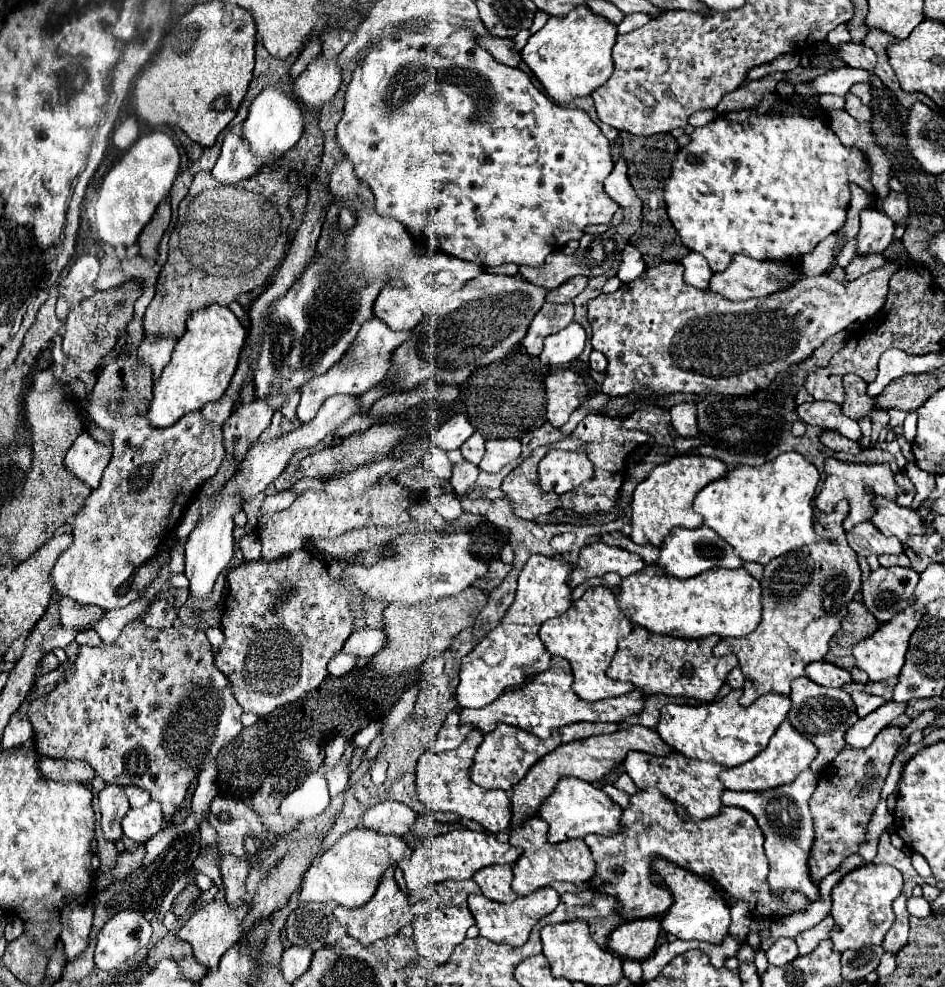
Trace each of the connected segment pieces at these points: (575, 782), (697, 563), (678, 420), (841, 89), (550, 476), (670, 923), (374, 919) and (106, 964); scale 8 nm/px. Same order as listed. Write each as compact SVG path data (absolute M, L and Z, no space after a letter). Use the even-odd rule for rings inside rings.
M561 777L553 797L539 809L539 817L543 817L549 823L549 843L561 843L569 839L583 839L589 833L597 835L615 835L617 831L623 831L621 825L623 809L607 797L607 793L599 787L593 787L587 781L581 781L577 777Z
M703 525L703 527L697 527L697 529L675 527L667 535L667 539L665 539L663 547L661 547L659 565L669 575L675 575L679 579L689 579L689 577L695 577L695 575L699 575L703 571L717 569L717 567L739 569L739 567L743 567L743 561L741 561L741 557L733 551L733 547L723 537L719 537L711 527Z
M679 403L671 407L671 423L681 437L697 437L697 403Z
M841 67L841 69L835 69L831 73L819 75L817 79L809 81L807 87L811 87L817 95L825 95L825 93L847 95L847 91L849 91L851 85L855 85L859 81L869 81L869 79L871 79L871 73L867 73L863 69Z
M549 449L547 455L539 461L539 489L543 493L567 493L581 485L583 481L593 479L593 463L587 457L587 451L563 451L563 449Z
M653 859L655 871L665 879L669 891L673 893L673 905L661 919L661 927L667 933L673 933L677 939L697 939L697 941L709 941L709 943L723 943L723 939L729 935L731 925L731 911L721 897L721 893L705 879L695 873L687 873L685 869L665 861L665 859Z
M389 867L385 871L385 875L381 877L379 887L377 887L373 899L367 901L363 907L359 907L359 909L337 907L337 911L333 911L335 917L337 917L337 921L347 927L347 933L351 937L355 937L357 941L361 941L363 945L371 945L371 943L375 943L379 939L385 939L385 937L397 933L405 923L411 923L415 919L415 915L417 915L415 909L413 909L413 905L409 903L409 897L395 883L393 871L395 871L395 867Z
M119 911L111 917L97 935L95 965L103 971L113 971L151 939L149 921L137 911Z

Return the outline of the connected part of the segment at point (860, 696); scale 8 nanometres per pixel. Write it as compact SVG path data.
M853 691L851 697L853 697L853 701L855 701L855 707L857 707L857 715L859 715L859 717L869 715L871 711L879 709L879 707L885 703L883 697L869 695L869 693L863 693L863 691Z

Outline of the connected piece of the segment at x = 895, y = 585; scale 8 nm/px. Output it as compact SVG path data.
M879 567L863 583L863 603L879 619L889 621L901 613L901 601L911 601L919 573L909 567Z

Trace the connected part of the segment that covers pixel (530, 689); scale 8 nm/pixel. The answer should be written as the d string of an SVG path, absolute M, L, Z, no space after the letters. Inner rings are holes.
M563 657L553 659L553 667L535 675L529 683L521 685L521 689L509 689L499 699L495 699L489 707L483 709L461 709L461 725L473 725L481 733L489 733L495 723L507 723L513 727L521 727L539 739L547 739L551 729L559 729L577 721L613 721L619 723L633 713L639 713L643 707L641 691L633 691L625 697L603 699L597 703L581 701L571 689L571 665Z

